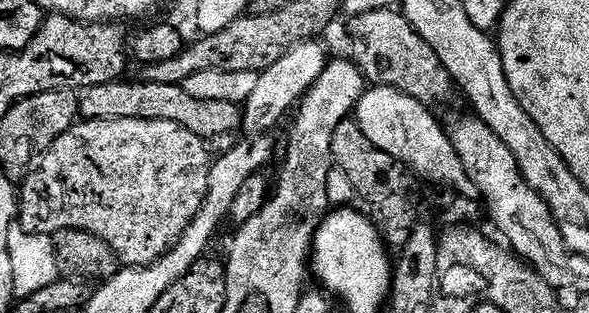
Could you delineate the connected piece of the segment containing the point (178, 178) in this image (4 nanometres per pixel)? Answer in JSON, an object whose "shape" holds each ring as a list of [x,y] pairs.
{"shape":[[[87,120],[77,121],[62,136],[54,140],[54,144],[45,154],[40,155],[38,161],[28,172],[18,190],[18,226],[27,234],[54,235],[59,230],[85,230],[110,244],[125,267],[149,266],[152,262],[162,257],[167,250],[176,245],[177,240],[186,232],[186,228],[194,220],[198,208],[202,206],[202,200],[206,196],[206,188],[210,180],[212,162],[208,158],[208,150],[205,139],[194,136],[194,132],[186,132],[178,124],[170,124],[170,120],[102,120],[90,122]]]}

